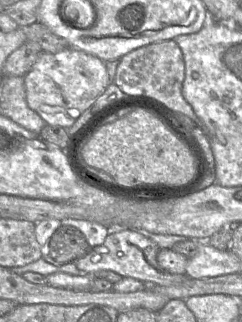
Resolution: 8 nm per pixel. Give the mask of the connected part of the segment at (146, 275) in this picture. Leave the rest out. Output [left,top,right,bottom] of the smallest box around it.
[73,229,193,286]

